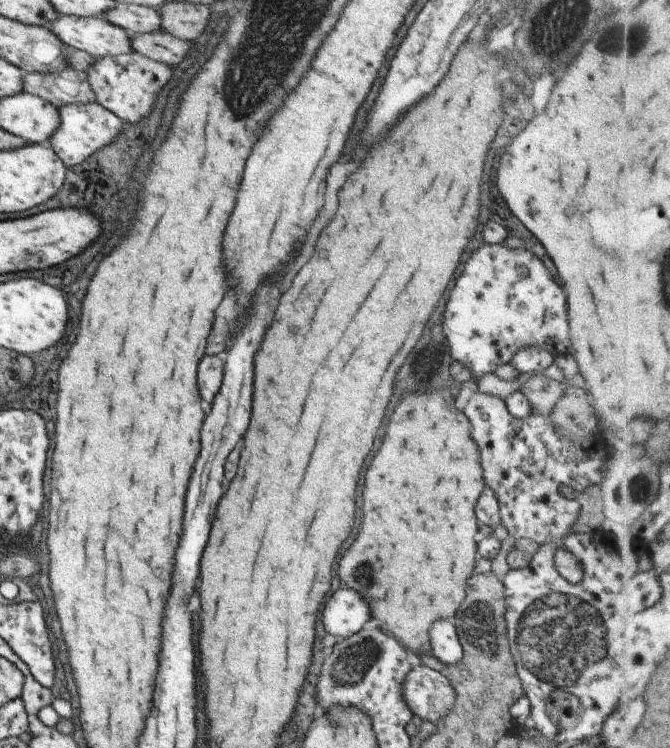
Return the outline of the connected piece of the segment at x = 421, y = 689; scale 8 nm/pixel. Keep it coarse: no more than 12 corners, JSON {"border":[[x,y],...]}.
{"border":[[412,667],[402,696],[413,714],[435,724],[457,700],[448,677]]}

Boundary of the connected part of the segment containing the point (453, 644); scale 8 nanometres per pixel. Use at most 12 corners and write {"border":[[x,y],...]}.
{"border":[[438,620],[429,634],[429,652],[445,665],[461,661],[455,624]]}

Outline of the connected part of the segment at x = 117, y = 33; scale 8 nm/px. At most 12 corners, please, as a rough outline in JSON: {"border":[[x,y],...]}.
{"border":[[60,14],[50,30],[96,59],[133,51],[106,18]]}

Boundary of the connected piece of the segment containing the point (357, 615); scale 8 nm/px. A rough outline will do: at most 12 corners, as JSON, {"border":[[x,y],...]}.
{"border":[[338,588],[324,608],[324,628],[348,638],[370,620],[368,602]]}

